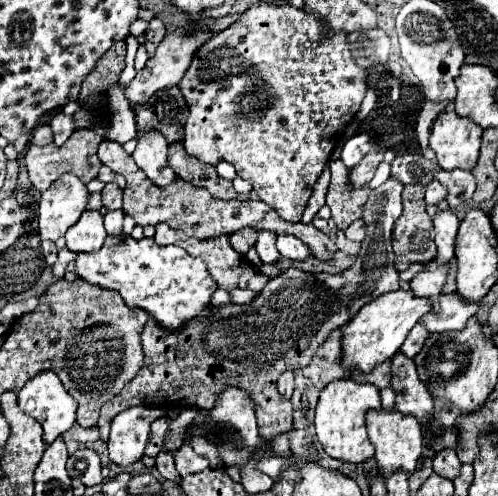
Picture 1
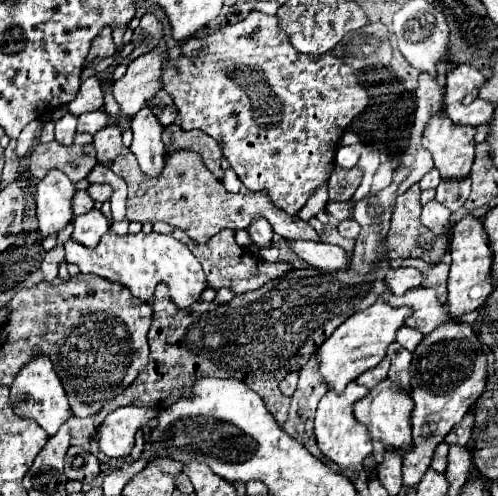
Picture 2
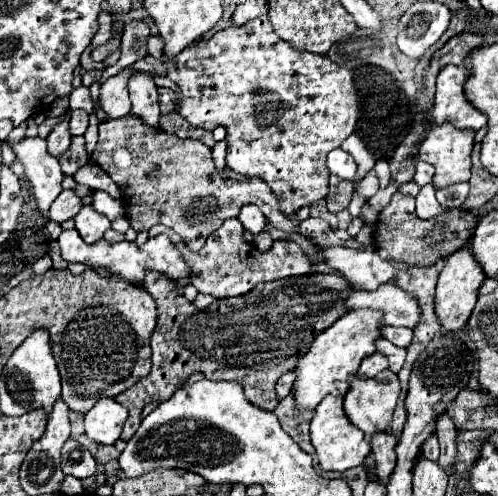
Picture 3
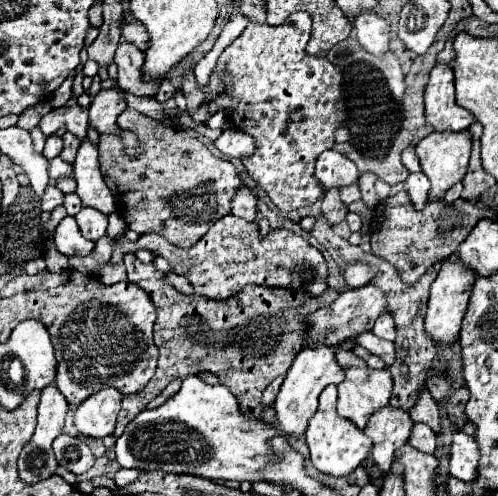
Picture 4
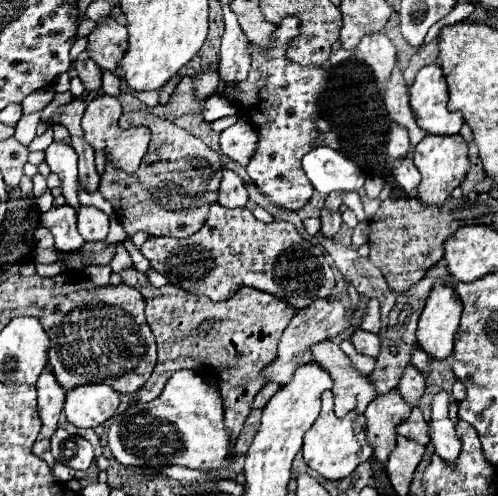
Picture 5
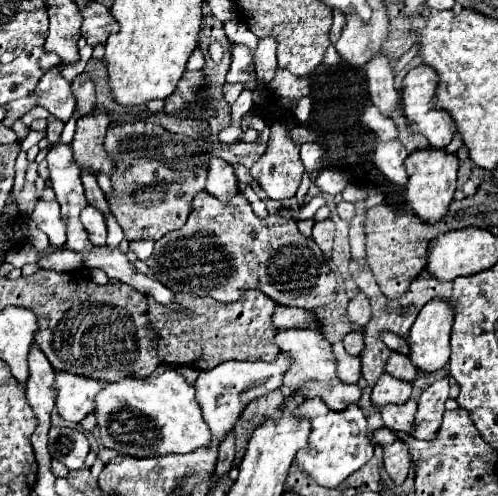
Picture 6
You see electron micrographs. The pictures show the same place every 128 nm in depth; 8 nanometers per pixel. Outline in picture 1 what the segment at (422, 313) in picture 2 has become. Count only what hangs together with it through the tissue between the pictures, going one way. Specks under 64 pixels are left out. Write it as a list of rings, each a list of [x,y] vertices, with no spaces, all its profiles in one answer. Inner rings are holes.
[[[440,294],[440,310],[430,310],[420,318],[428,332],[446,332],[464,328],[466,320],[474,316],[478,302],[464,302],[458,294]]]

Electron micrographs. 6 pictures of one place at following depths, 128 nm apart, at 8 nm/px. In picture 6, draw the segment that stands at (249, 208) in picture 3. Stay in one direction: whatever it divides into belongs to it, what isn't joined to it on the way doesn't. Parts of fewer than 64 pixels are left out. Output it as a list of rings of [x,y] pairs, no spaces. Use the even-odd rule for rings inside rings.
[[[216,156],[210,158],[208,178],[206,178],[206,192],[220,198],[222,202],[230,200],[230,196],[234,196],[238,192],[238,180],[232,172],[232,166],[226,160],[216,158]]]

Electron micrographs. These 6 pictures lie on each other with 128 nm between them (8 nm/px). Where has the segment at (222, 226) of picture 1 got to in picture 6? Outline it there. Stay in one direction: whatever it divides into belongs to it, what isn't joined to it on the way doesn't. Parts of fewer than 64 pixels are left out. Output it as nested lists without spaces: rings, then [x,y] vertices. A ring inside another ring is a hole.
[[[132,122],[110,128],[104,138],[104,150],[116,170],[112,174],[110,212],[116,216],[128,242],[158,240],[166,232],[182,228],[192,198],[204,190],[210,154],[196,140],[172,134],[158,124]]]

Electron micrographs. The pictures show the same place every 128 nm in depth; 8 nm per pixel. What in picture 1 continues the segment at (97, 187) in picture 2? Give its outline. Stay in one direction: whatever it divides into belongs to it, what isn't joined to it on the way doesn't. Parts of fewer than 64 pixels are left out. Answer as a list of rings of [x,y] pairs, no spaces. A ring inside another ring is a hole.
[[[106,184],[100,194],[102,194],[102,204],[106,210],[122,208],[122,190],[116,184]]]

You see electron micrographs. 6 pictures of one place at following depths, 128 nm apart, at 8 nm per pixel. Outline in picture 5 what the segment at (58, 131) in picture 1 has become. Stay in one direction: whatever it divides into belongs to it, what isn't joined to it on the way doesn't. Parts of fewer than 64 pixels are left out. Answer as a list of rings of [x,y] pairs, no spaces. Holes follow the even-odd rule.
[[[52,142],[44,154],[46,154],[46,162],[48,162],[50,170],[62,180],[60,190],[62,190],[62,196],[66,198],[66,204],[72,206],[74,210],[78,210],[80,208],[78,154],[74,152],[74,148],[70,144],[60,144],[60,142]]]

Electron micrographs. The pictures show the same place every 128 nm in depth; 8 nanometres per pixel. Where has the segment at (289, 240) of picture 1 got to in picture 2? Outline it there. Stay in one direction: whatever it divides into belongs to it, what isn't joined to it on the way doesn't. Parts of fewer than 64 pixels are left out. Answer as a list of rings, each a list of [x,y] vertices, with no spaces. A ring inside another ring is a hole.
[[[306,240],[290,242],[290,246],[302,260],[306,260],[314,268],[336,272],[336,270],[346,270],[350,266],[350,258],[346,258],[346,250],[340,246],[324,242],[306,242]]]

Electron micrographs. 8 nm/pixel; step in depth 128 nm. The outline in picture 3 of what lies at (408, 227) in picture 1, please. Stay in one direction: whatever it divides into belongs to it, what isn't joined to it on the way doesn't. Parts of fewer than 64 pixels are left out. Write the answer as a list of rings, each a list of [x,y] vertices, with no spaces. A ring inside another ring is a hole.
[[[396,192],[390,204],[380,212],[380,222],[374,232],[374,246],[384,260],[404,262],[408,268],[432,266],[436,260],[460,250],[472,238],[478,220],[478,216],[472,216],[464,208],[450,208],[430,220],[422,220],[416,216],[415,199]]]

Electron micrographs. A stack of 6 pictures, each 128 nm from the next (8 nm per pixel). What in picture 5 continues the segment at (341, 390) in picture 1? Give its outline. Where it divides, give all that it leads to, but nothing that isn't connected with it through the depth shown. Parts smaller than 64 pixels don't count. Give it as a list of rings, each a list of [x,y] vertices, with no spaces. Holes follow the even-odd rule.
[[[326,390],[322,394],[322,410],[318,420],[304,436],[304,462],[316,470],[326,480],[340,480],[350,476],[358,464],[372,458],[372,446],[366,440],[366,418],[358,412],[348,412],[344,418],[338,418],[332,410],[332,392]]]

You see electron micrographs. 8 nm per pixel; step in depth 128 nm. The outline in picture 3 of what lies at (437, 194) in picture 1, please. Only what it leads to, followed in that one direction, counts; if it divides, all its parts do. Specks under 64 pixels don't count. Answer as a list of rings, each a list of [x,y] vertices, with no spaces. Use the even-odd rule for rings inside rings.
[[[418,160],[418,162],[416,162],[414,182],[416,182],[418,186],[424,186],[424,184],[428,184],[430,180],[432,180],[432,166],[426,164],[426,162],[422,162],[422,160]]]

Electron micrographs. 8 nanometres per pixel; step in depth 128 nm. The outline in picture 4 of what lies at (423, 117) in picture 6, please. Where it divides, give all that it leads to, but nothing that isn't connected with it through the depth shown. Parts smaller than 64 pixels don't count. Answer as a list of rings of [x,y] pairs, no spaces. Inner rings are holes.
[[[436,64],[424,88],[424,116],[436,132],[466,130],[474,120],[468,110],[454,102],[454,76],[448,64]]]

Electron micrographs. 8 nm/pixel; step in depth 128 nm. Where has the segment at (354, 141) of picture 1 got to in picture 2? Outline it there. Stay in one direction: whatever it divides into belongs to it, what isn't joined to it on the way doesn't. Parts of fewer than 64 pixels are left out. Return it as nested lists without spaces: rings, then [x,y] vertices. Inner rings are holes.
[[[354,144],[354,146],[340,146],[338,152],[336,152],[336,166],[344,168],[344,170],[350,170],[356,166],[358,162],[358,156],[360,156],[360,144]]]

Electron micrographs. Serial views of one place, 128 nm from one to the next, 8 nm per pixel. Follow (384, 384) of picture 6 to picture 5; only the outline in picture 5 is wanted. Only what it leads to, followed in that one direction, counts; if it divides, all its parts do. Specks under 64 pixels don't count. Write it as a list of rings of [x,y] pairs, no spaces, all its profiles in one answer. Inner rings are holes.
[[[398,390],[380,394],[368,404],[364,412],[364,416],[368,418],[366,432],[368,432],[368,442],[374,446],[374,456],[378,460],[384,462],[388,454],[392,452],[394,442],[396,442],[394,426],[400,424],[404,418],[408,418],[410,410],[412,408],[400,396]]]

